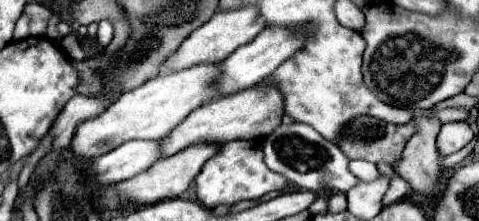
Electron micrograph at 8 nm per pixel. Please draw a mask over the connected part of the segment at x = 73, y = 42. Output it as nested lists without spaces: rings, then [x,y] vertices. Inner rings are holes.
[[[74,34],[64,36],[64,40],[60,42],[60,46],[62,46],[62,52],[72,60],[84,60],[84,52],[82,52],[80,42],[78,42],[78,38]]]

